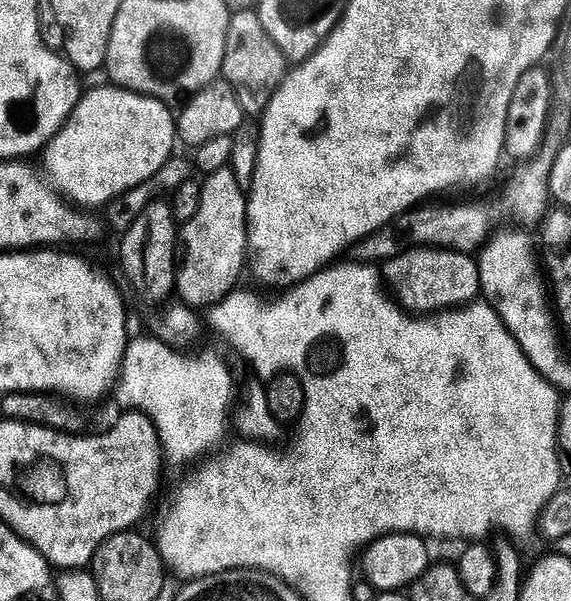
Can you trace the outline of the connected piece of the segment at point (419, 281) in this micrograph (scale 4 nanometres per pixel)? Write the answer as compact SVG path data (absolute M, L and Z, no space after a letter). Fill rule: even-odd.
M408 249L395 259L387 260L383 264L382 275L395 302L405 312L420 317L463 308L481 294L479 262L463 251Z

